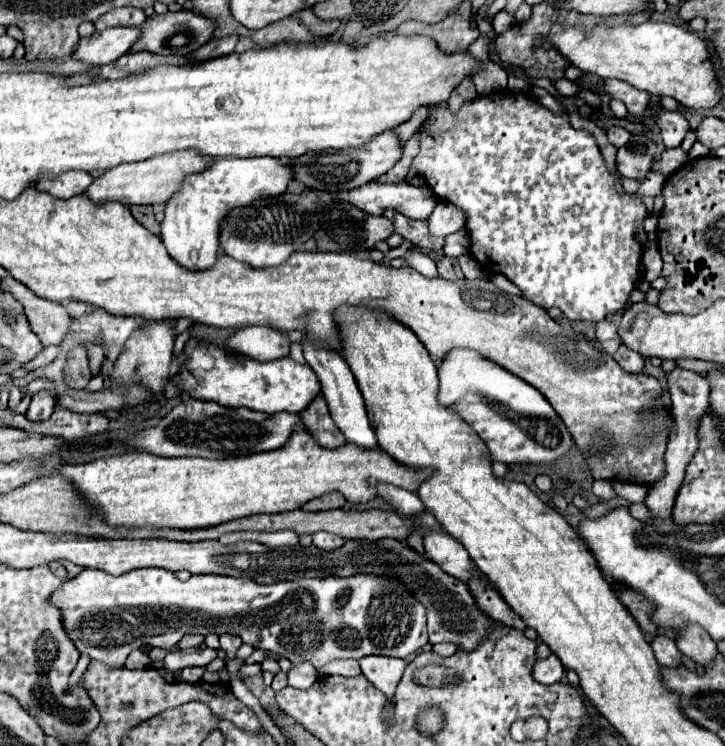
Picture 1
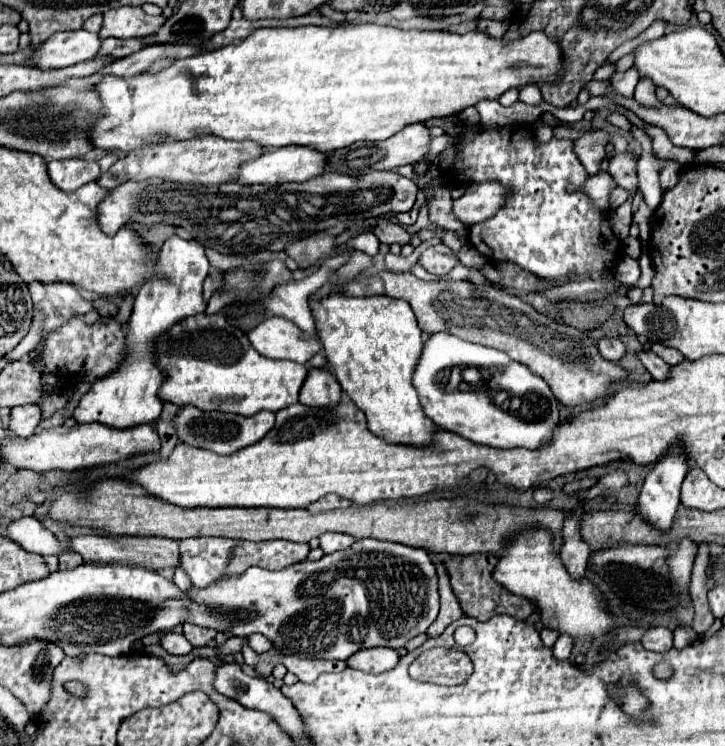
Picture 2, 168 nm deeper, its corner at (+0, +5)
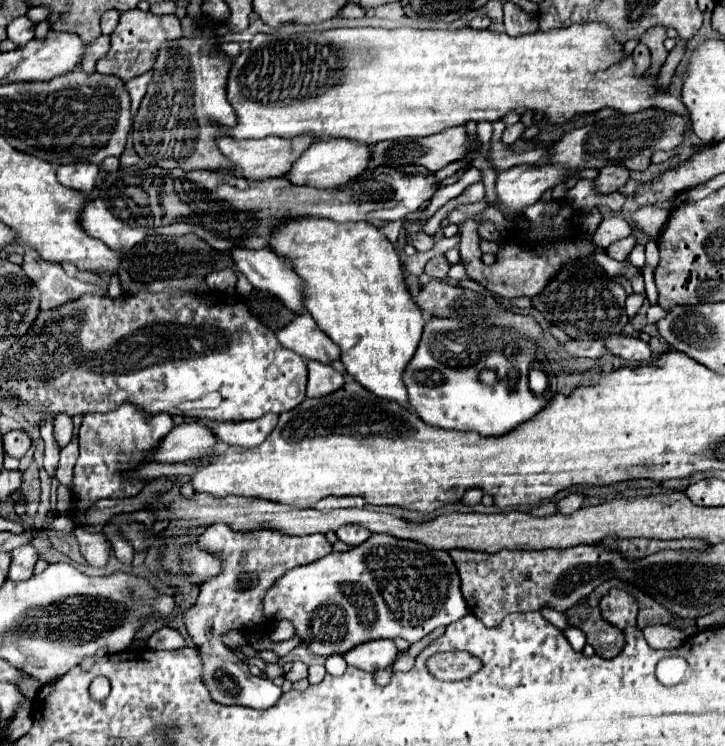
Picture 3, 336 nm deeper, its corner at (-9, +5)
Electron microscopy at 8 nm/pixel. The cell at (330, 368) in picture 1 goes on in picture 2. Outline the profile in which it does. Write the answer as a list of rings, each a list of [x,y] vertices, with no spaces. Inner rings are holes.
[[[341,254],[341,256],[327,258],[325,264],[315,274],[311,274],[309,278],[299,280],[299,282],[287,282],[283,286],[277,286],[275,288],[275,294],[271,294],[271,298],[267,298],[267,302],[263,302],[263,304],[275,316],[283,316],[283,318],[295,322],[299,326],[299,330],[303,334],[307,334],[309,338],[319,340],[315,318],[313,318],[311,308],[307,304],[309,294],[313,294],[317,288],[321,288],[323,282],[327,280],[327,274],[331,270],[337,270],[339,266],[343,266],[349,258],[351,258],[351,254]]]

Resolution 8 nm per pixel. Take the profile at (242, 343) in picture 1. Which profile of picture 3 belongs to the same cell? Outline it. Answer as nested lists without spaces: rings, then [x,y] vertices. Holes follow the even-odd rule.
[[[310,314],[298,316],[290,326],[278,330],[276,336],[280,344],[306,360],[318,360],[322,364],[340,360],[340,348],[318,328]]]

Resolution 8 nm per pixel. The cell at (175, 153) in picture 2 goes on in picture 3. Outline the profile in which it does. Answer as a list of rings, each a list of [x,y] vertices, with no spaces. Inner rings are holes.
[[[302,134],[296,138],[276,138],[276,136],[268,136],[268,138],[260,138],[260,140],[236,140],[232,136],[222,136],[218,138],[218,146],[222,150],[222,154],[234,164],[234,170],[230,170],[236,176],[244,176],[248,180],[264,180],[264,178],[276,178],[276,176],[286,176],[292,168],[292,164],[296,162],[296,158],[300,158],[302,152],[308,150],[310,144],[314,144],[316,138],[312,138],[310,134]]]

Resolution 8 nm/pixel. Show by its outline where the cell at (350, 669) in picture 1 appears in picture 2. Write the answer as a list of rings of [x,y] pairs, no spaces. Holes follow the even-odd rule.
[[[283,656],[281,662],[289,672],[293,672],[303,682],[313,682],[323,672],[341,672],[347,668],[347,662],[331,662],[331,660],[299,660],[293,656]]]

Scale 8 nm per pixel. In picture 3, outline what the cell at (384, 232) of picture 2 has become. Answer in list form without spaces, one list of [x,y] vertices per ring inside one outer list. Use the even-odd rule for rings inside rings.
[[[416,232],[416,234],[410,234],[410,236],[408,236],[408,242],[410,242],[418,252],[426,252],[426,250],[430,250],[430,248],[434,246],[436,238],[430,236],[430,234],[426,234],[426,232]]]

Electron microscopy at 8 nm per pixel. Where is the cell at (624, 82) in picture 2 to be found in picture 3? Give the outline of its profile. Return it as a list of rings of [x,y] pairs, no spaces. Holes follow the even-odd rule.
[[[642,42],[636,46],[636,50],[634,50],[634,62],[636,62],[636,70],[638,70],[638,74],[642,74],[646,68],[650,68],[650,64],[652,64],[652,56],[650,56],[650,50],[648,50],[648,46],[644,46]]]

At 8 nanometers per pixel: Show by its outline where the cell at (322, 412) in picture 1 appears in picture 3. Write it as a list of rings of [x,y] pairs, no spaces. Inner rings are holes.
[[[308,362],[308,398],[320,398],[334,390],[338,390],[344,384],[344,376],[336,372],[330,364],[322,362]]]

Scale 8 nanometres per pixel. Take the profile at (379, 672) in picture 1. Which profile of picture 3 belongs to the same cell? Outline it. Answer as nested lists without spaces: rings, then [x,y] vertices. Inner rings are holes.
[[[372,640],[354,646],[344,654],[348,666],[360,668],[364,672],[376,672],[380,668],[388,668],[396,656],[396,646],[392,640]]]

